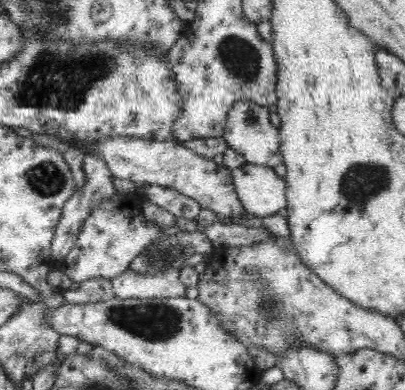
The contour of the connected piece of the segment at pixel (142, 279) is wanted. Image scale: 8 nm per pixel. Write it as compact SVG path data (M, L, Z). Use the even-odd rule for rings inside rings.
M166 268L165 272L136 273L126 269L111 281L115 298L162 299L185 296L186 286L180 281L181 268Z

